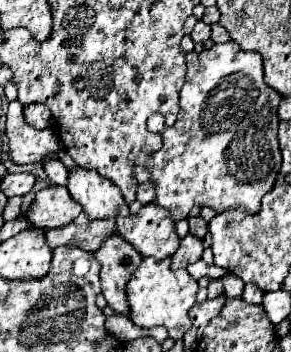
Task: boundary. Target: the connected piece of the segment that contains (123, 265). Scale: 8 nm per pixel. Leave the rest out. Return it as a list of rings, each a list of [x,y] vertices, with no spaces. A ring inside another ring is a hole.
[[[122,237],[106,239],[94,257],[102,263],[100,279],[108,305],[114,313],[130,317],[130,309],[126,307],[126,279],[130,279],[130,275],[138,269],[142,257]]]

